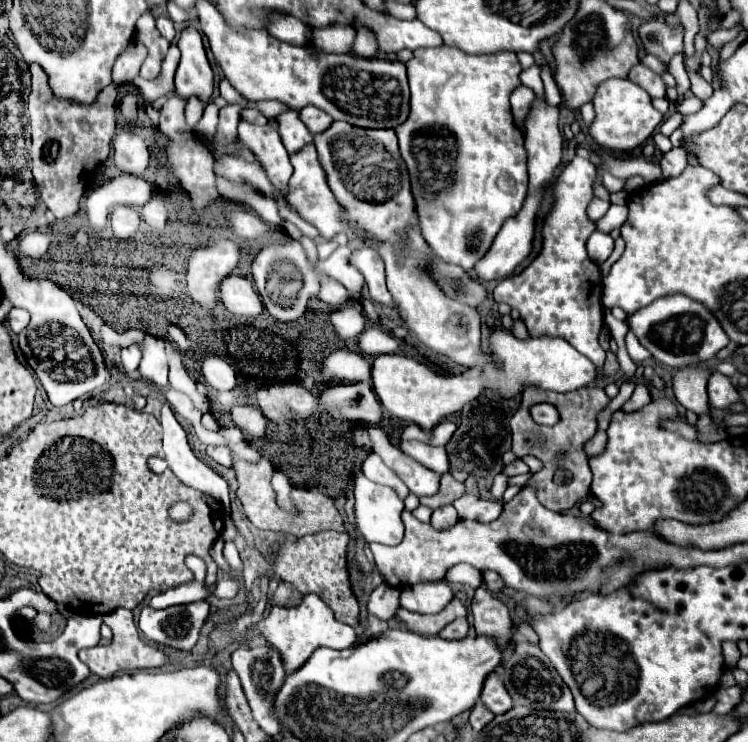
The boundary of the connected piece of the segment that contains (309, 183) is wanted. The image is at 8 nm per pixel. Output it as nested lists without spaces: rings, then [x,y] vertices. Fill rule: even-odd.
[[[314,144],[302,148],[300,152],[292,154],[290,156],[292,160],[292,166],[294,166],[294,174],[288,182],[288,190],[282,194],[282,200],[300,216],[304,218],[308,224],[312,224],[314,228],[318,228],[320,236],[324,238],[332,238],[336,232],[344,232],[346,226],[342,224],[342,214],[344,214],[344,208],[336,202],[332,190],[326,186],[326,174],[320,166],[320,160],[318,160],[318,152],[314,148]]]

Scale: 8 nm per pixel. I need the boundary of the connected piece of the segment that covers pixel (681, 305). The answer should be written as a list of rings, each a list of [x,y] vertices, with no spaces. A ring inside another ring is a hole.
[[[684,294],[658,298],[650,306],[638,310],[630,316],[630,328],[634,330],[640,344],[652,354],[652,358],[672,370],[682,370],[690,364],[708,362],[730,342],[718,320],[700,302],[694,302]]]

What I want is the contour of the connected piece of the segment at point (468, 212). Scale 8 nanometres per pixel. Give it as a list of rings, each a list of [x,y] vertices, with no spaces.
[[[452,46],[418,48],[406,66],[412,92],[410,114],[408,120],[394,130],[400,142],[402,160],[410,174],[418,228],[438,258],[458,264],[464,270],[472,270],[474,264],[490,250],[504,220],[516,216],[526,198],[526,148],[510,114],[510,94],[522,84],[522,66],[514,52],[466,54]]]

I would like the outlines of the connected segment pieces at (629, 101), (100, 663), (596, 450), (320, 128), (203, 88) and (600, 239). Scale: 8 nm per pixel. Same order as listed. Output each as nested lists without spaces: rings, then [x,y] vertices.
[[[612,78],[612,80],[602,82],[592,104],[596,110],[596,118],[590,124],[588,132],[602,150],[632,152],[638,146],[642,146],[654,134],[656,126],[662,122],[662,114],[652,106],[646,90],[642,90],[638,84],[630,80]]]
[[[118,608],[118,610],[110,612],[110,614],[106,614],[106,618],[108,618],[108,620],[106,620],[108,626],[114,626],[114,630],[112,630],[114,636],[112,636],[110,644],[106,644],[106,646],[96,646],[94,650],[80,650],[80,660],[92,668],[92,674],[96,674],[96,676],[100,676],[100,678],[110,678],[110,676],[114,676],[114,674],[120,672],[120,670],[160,668],[160,666],[164,666],[164,664],[170,662],[168,656],[166,656],[162,650],[146,644],[146,642],[140,638],[138,628],[136,628],[136,624],[134,624],[134,620],[132,620],[132,612],[130,612],[128,608]]]
[[[596,432],[594,438],[590,438],[586,442],[584,450],[586,450],[588,456],[596,456],[596,454],[600,454],[604,450],[604,446],[606,446],[606,432]]]
[[[304,106],[300,110],[300,118],[312,134],[324,132],[332,124],[332,118],[324,110],[316,110],[316,106]]]
[[[194,26],[184,28],[178,40],[178,48],[182,56],[174,76],[176,94],[180,98],[200,96],[204,102],[208,102],[214,90],[214,74],[206,58],[200,32]]]
[[[596,230],[592,236],[588,238],[588,256],[590,260],[594,260],[596,264],[602,264],[614,248],[614,240],[610,234]]]

